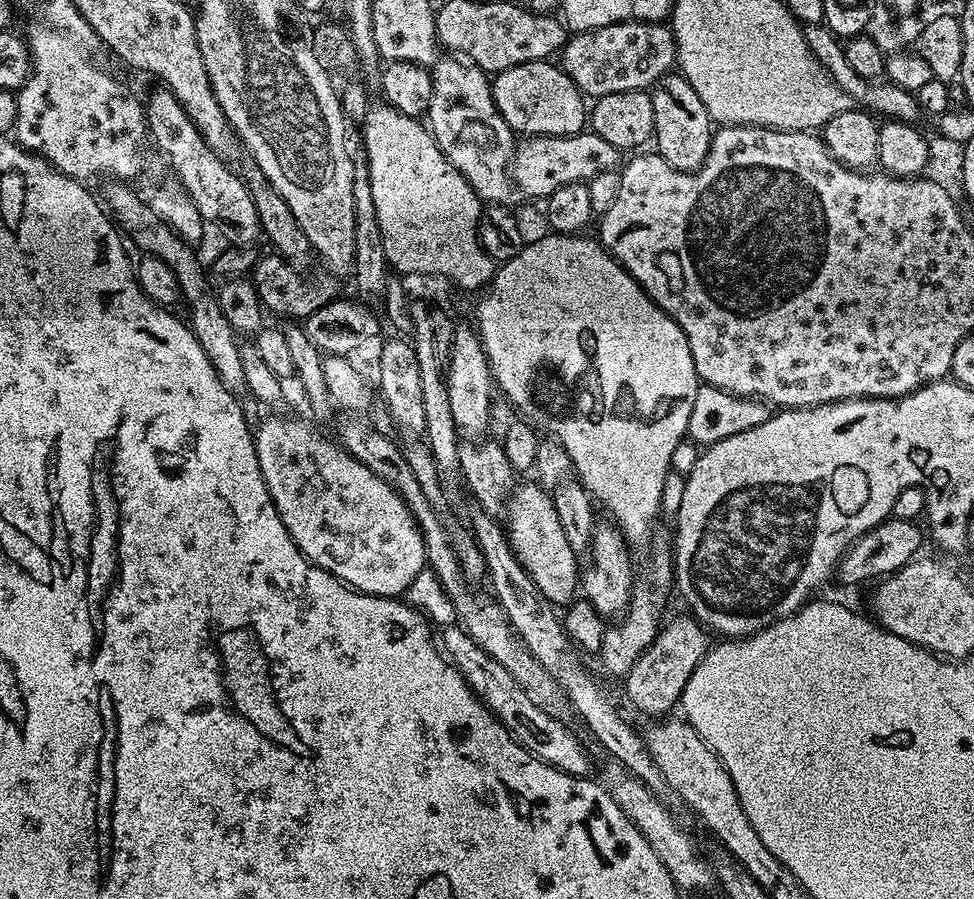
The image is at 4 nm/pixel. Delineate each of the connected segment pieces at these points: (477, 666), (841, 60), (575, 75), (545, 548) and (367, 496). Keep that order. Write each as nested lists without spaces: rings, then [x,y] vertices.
[[[460,626],[441,627],[438,632],[438,644],[449,664],[462,674],[464,681],[471,686],[473,694],[488,707],[497,720],[506,726],[517,744],[527,752],[532,752],[539,760],[545,760],[560,772],[569,772],[572,776],[587,777],[590,753],[585,741],[580,741],[563,720],[556,720],[544,709],[534,704],[526,690],[519,685],[506,667],[500,665],[478,646],[474,638],[467,635]]]
[[[809,24],[804,28],[804,37],[807,40],[808,49],[814,54],[816,61],[826,70],[828,76],[840,90],[850,94],[853,103],[862,107],[873,115],[899,122],[917,123],[921,119],[920,104],[915,95],[899,87],[889,80],[868,81],[855,74],[847,61],[844,47],[835,34],[824,24]]]
[[[623,20],[610,26],[569,35],[558,53],[559,67],[580,87],[585,97],[642,92],[651,89],[676,64],[676,43],[664,22]]]
[[[517,483],[506,505],[506,535],[509,546],[526,574],[537,584],[538,590],[546,599],[559,602],[563,596],[571,597],[572,591],[578,588],[578,554],[570,550],[570,542],[566,542],[566,533],[562,531],[562,522],[558,522],[555,508],[532,508],[528,512],[528,504],[549,503],[550,496],[540,484]]]
[[[268,416],[254,428],[258,466],[290,538],[294,538],[298,550],[307,560],[336,576],[348,587],[371,596],[403,597],[418,572],[426,567],[419,526],[406,502],[391,485],[339,443],[331,440],[331,444],[315,428],[317,425],[308,420],[299,420],[296,416]]]

